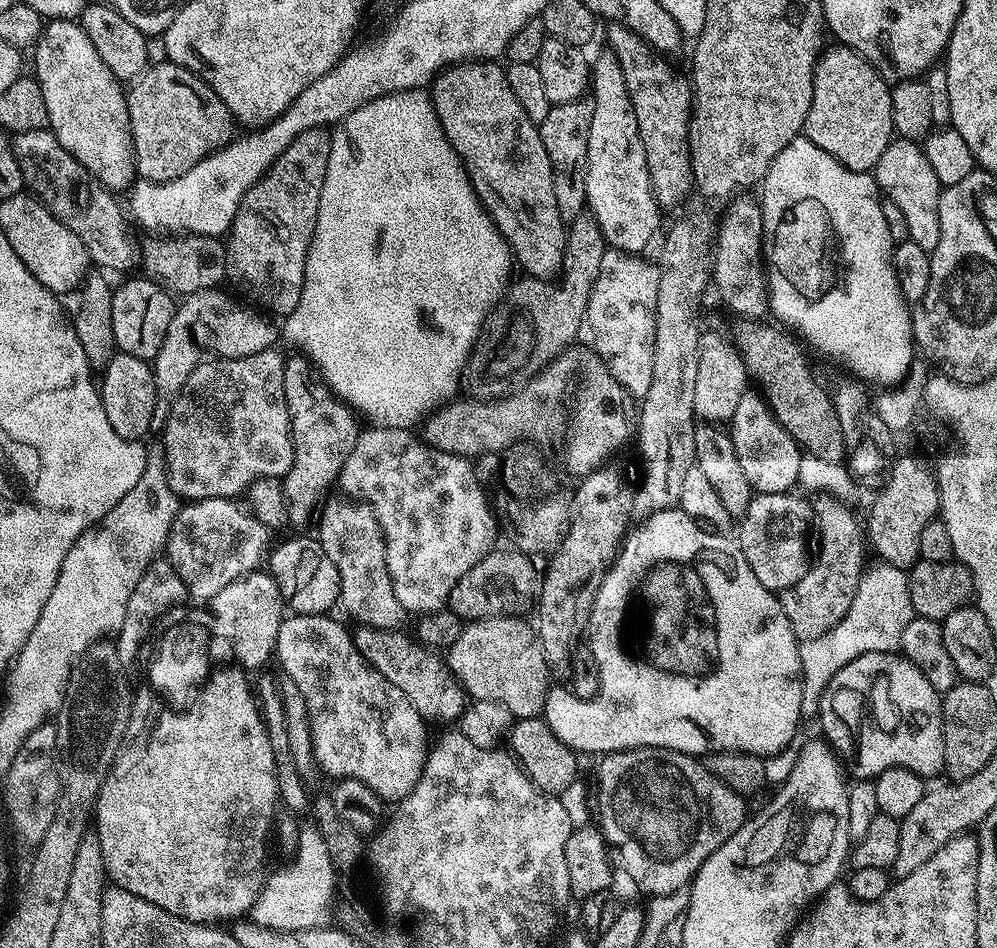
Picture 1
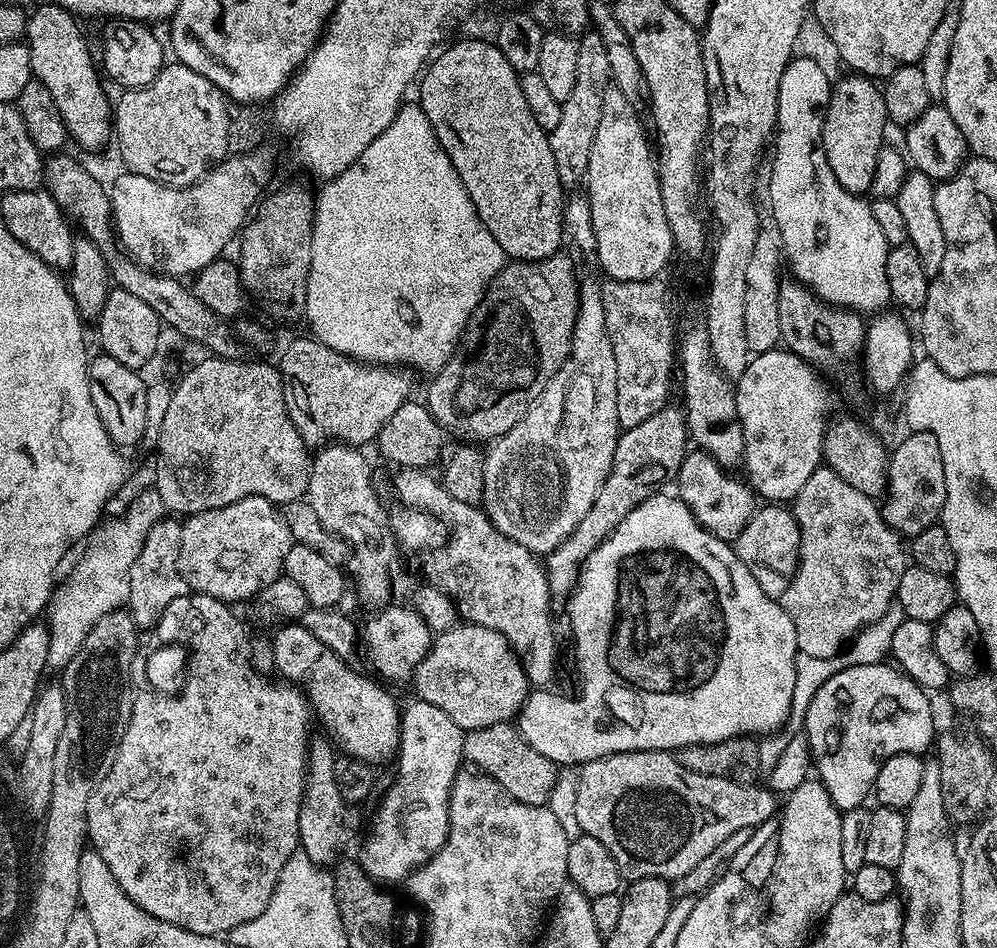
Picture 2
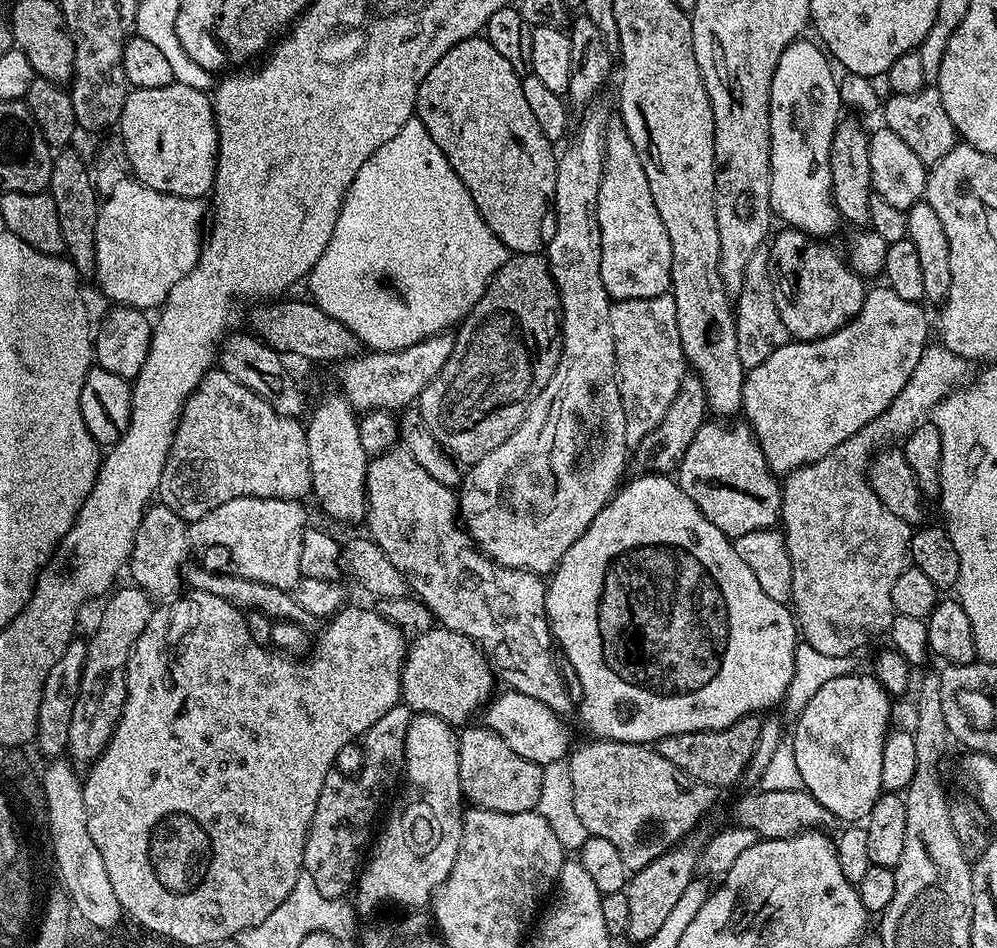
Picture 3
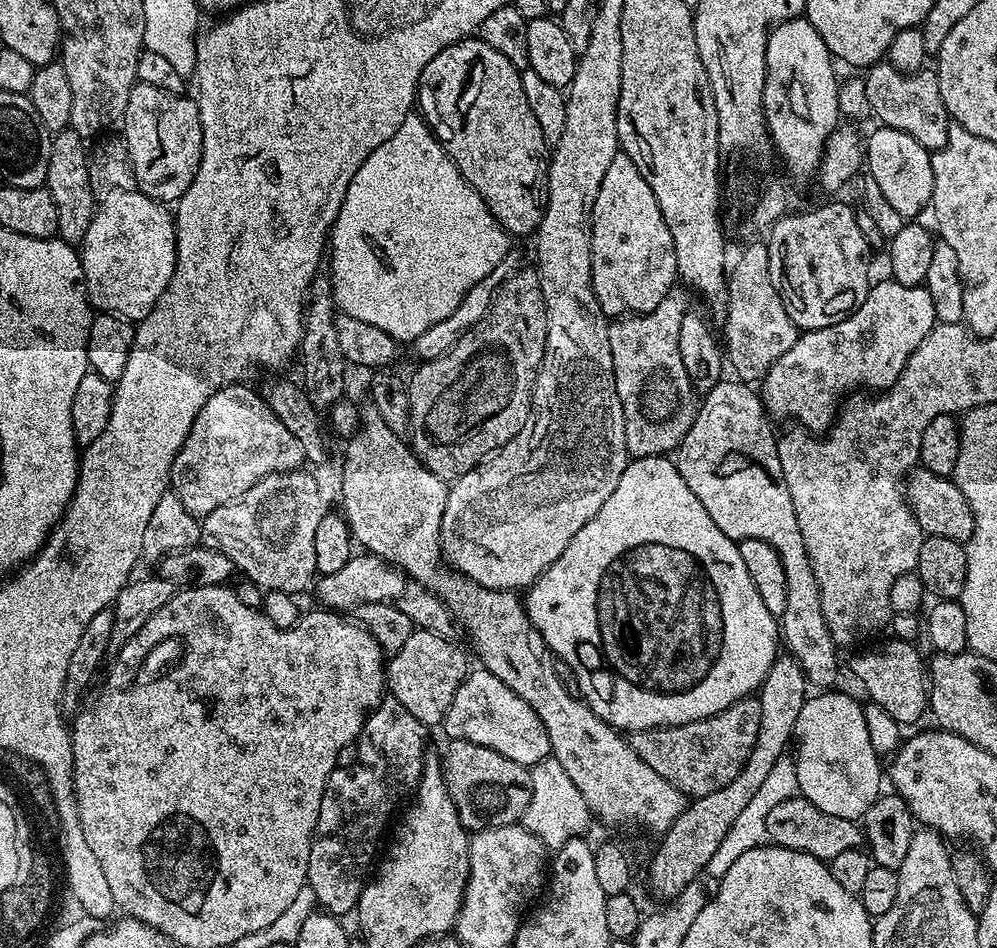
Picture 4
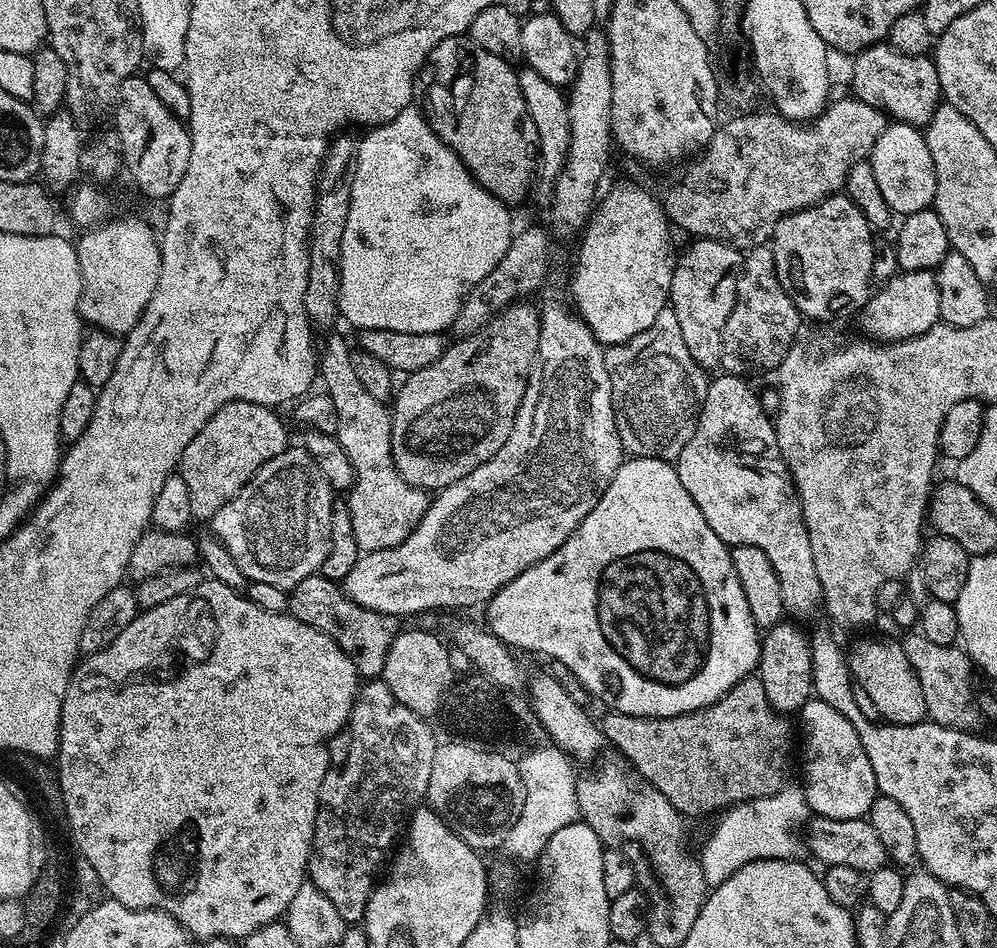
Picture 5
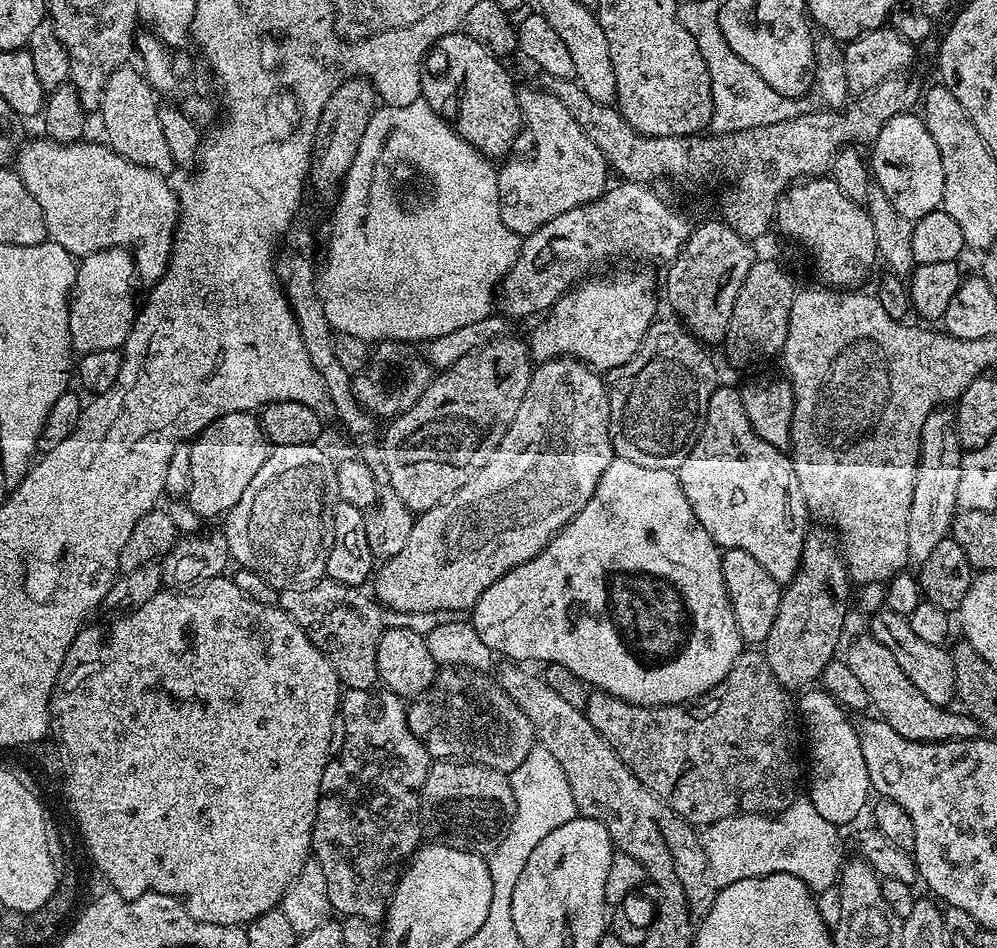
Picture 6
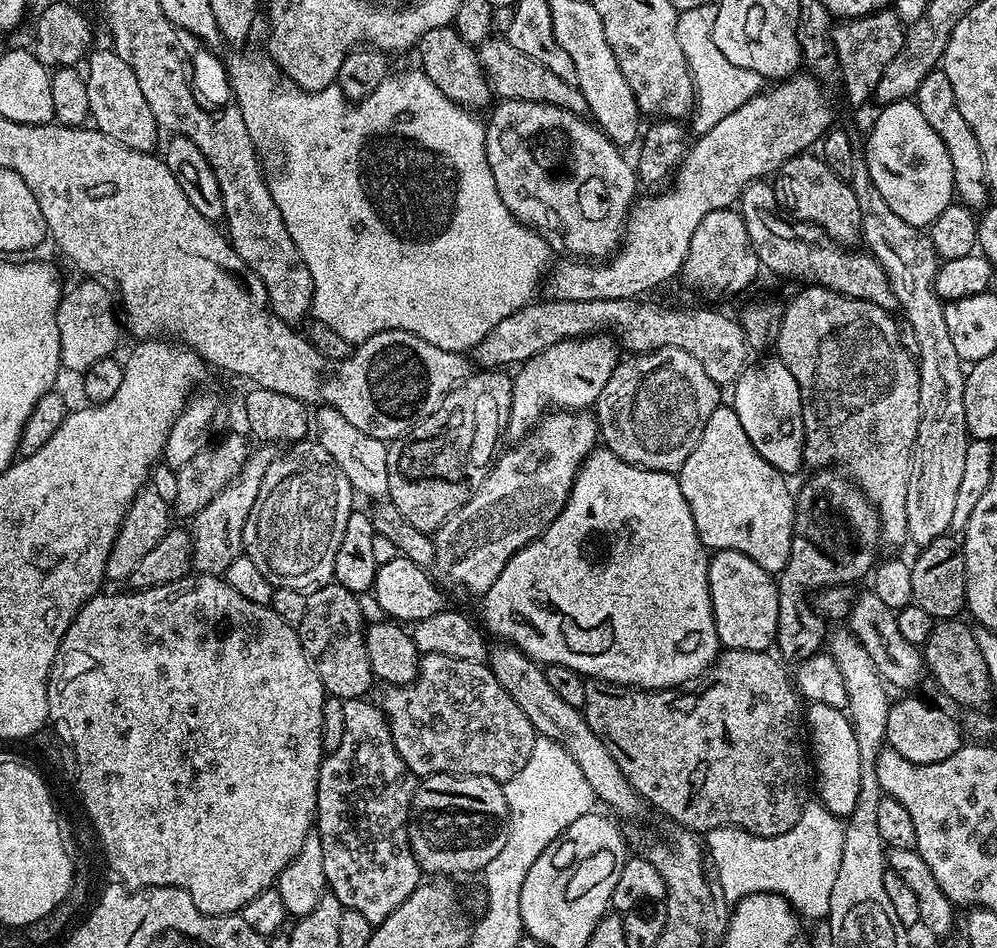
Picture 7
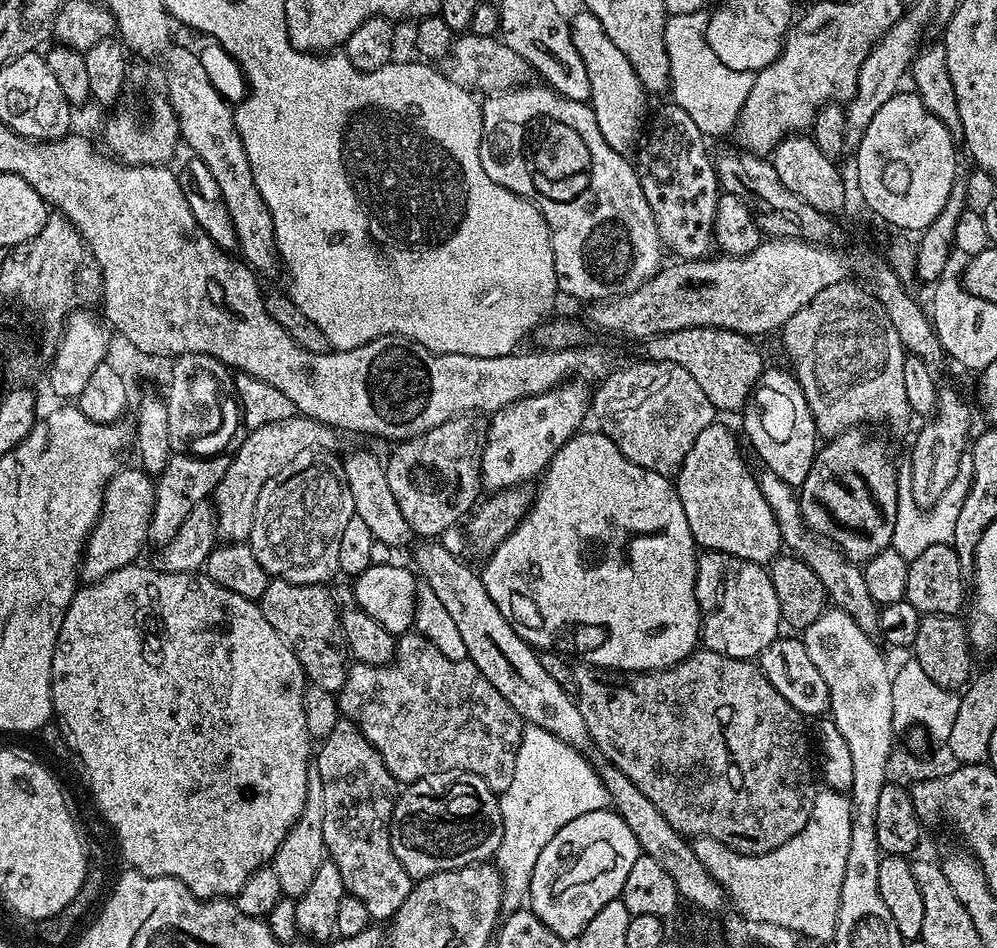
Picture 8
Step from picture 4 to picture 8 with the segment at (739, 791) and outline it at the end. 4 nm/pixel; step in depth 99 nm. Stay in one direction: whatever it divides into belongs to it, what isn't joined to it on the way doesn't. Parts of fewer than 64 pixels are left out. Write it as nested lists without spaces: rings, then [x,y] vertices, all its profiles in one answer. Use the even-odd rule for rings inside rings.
[[[857,426],[827,441],[817,451],[806,482],[798,486],[804,525],[830,538],[849,560],[861,566],[892,547],[894,518],[898,518],[898,464],[892,461],[883,438],[872,432]]]

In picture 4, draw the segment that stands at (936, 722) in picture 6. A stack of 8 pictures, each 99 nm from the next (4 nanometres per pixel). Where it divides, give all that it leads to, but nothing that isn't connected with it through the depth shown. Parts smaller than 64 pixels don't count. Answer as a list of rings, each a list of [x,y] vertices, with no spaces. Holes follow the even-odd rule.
[[[888,638],[885,644],[880,644],[877,648],[868,648],[865,652],[858,653],[852,660],[852,672],[864,686],[868,698],[882,706],[902,726],[908,726],[920,719],[928,708],[928,684],[924,671],[926,660],[920,657],[916,647],[911,640]]]

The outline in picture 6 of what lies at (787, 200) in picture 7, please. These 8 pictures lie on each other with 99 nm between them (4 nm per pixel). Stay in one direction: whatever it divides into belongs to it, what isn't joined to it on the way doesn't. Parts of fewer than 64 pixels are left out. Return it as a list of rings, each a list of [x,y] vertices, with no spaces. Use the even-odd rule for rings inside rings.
[[[805,178],[797,183],[791,184],[776,199],[775,227],[781,228],[788,236],[793,236],[806,251],[812,255],[816,263],[816,272],[821,276],[823,283],[832,290],[852,290],[868,276],[872,263],[878,260],[876,249],[874,225],[868,217],[868,209],[858,202],[850,202],[842,190],[838,190],[838,182],[830,178]]]

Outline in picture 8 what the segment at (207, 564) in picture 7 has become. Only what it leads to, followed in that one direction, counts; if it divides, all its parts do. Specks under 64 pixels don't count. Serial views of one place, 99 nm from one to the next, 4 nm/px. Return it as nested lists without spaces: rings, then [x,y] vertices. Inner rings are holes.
[[[299,414],[286,422],[270,422],[261,428],[251,429],[247,435],[240,449],[231,453],[226,474],[222,474],[222,482],[218,482],[214,493],[216,535],[229,544],[243,544],[250,538],[254,530],[254,510],[258,510],[258,494],[262,494],[262,486],[266,486],[266,482],[287,473],[301,457],[308,454],[303,452],[311,448],[335,453],[342,439],[341,433],[329,424]]]

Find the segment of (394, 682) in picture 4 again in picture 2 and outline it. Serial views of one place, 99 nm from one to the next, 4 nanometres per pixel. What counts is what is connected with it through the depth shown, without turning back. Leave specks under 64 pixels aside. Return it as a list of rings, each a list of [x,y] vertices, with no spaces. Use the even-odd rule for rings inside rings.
[[[467,622],[457,623],[456,627],[447,628],[433,639],[426,658],[422,658],[422,662],[416,667],[415,680],[415,695],[430,702],[430,706],[438,706],[438,710],[450,714],[450,718],[454,718],[454,722],[458,722],[458,726],[465,732],[473,732],[491,724],[515,721],[520,715],[524,699],[530,694],[528,675],[524,673],[524,665],[520,663],[512,643],[498,634],[498,630]]]

